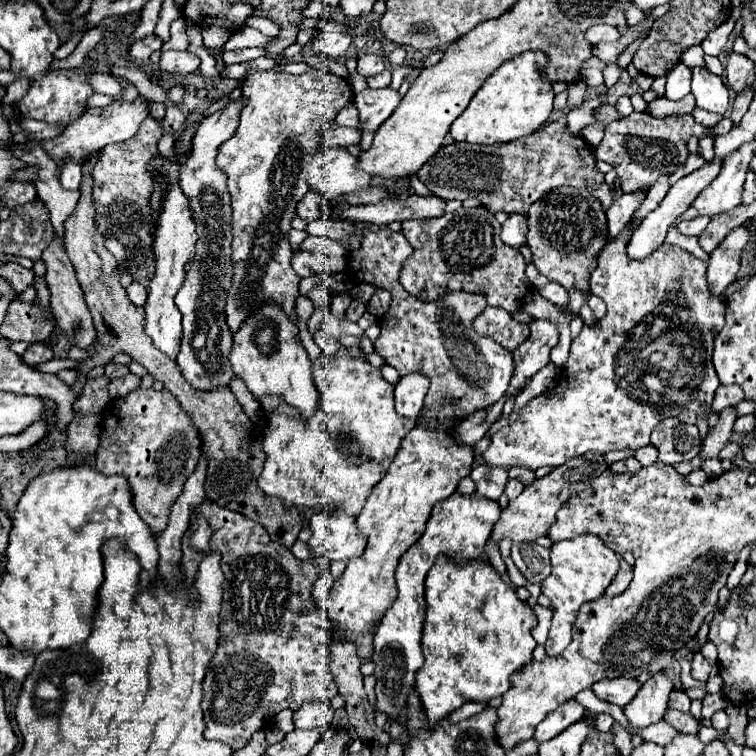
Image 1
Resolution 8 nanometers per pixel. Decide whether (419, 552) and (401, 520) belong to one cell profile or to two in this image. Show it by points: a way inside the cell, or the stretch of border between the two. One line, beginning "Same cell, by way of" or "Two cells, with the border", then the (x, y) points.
Two cells, with the border (394, 601), (397, 597), (395, 572), (400, 559), (414, 543), (417, 543), (422, 538), (432, 509), (437, 504), (451, 498)

